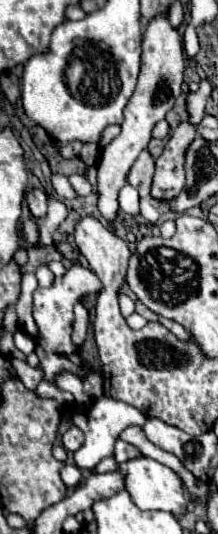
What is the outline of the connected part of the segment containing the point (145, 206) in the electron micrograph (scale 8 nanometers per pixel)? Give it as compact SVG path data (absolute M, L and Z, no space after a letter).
M142 198L142 200L140 200L140 214L144 216L146 222L156 224L158 218L160 218L160 208L158 208L150 198Z

